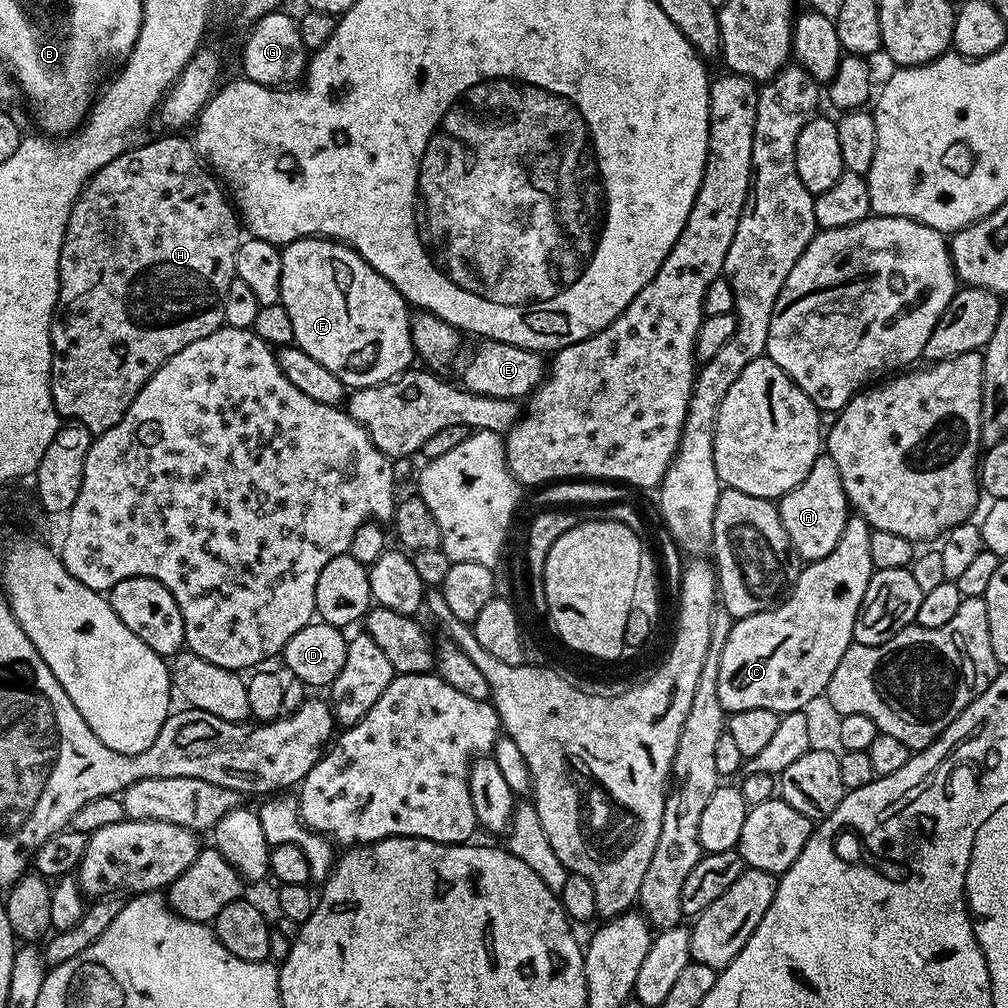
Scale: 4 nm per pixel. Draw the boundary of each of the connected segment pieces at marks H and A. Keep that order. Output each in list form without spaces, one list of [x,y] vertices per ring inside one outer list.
[[[160,134],[157,140],[141,142],[135,148],[130,148],[126,152],[121,152],[109,159],[106,166],[102,166],[102,170],[98,170],[88,179],[84,189],[80,192],[80,197],[74,202],[74,206],[70,210],[70,218],[68,219],[68,229],[64,235],[62,242],[62,250],[60,251],[60,293],[56,299],[56,311],[52,314],[52,329],[50,330],[50,338],[52,339],[52,404],[56,407],[56,413],[65,421],[84,424],[86,430],[90,430],[94,434],[99,434],[110,430],[118,421],[126,414],[126,410],[130,406],[130,402],[134,402],[134,398],[142,390],[142,386],[146,386],[148,379],[163,366],[167,360],[174,358],[174,354],[178,354],[178,350],[186,350],[186,346],[190,346],[190,342],[198,342],[198,338],[206,338],[206,334],[214,334],[214,330],[225,327],[224,322],[224,299],[226,298],[226,290],[230,290],[230,282],[236,279],[236,259],[238,258],[238,250],[240,249],[240,241],[242,239],[242,220],[238,215],[237,209],[234,207],[233,201],[226,195],[225,189],[222,187],[221,181],[202,163],[201,157],[198,155],[195,143],[191,139],[183,140],[180,134]]]
[[[827,454],[820,455],[814,462],[810,474],[806,474],[804,481],[797,488],[780,497],[778,507],[782,526],[786,526],[788,543],[793,553],[804,562],[826,558],[826,554],[830,554],[830,550],[834,550],[834,546],[838,546],[838,538],[842,538],[842,530],[850,515],[848,495],[842,486],[842,474],[838,474],[838,466],[834,466],[834,458],[830,458]]]

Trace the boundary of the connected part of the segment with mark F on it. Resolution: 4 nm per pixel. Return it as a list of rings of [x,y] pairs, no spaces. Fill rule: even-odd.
[[[307,236],[283,245],[280,303],[294,326],[294,344],[314,362],[322,362],[330,374],[337,376],[345,389],[355,390],[381,384],[400,376],[413,367],[412,319],[410,305],[393,284],[374,266],[370,266],[354,249],[339,240]]]

